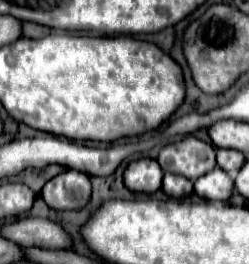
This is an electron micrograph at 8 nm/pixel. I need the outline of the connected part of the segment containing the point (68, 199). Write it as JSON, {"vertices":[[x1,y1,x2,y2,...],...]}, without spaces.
{"vertices":[[68,170,46,182,40,196,54,210,78,210,90,198,90,178,84,172]]}

